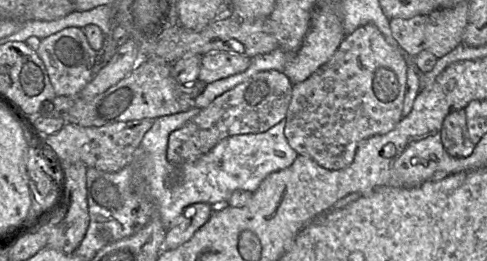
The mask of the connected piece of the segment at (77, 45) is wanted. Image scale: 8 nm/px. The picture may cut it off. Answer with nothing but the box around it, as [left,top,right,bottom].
[36,28,97,97]

